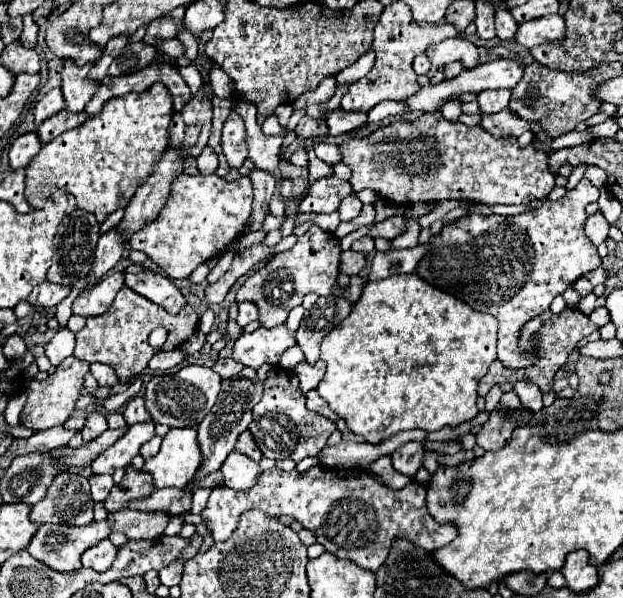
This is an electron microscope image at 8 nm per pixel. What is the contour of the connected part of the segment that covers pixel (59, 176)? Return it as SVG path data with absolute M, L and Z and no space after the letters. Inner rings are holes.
M154 83L144 93L128 93L122 97L108 99L102 111L82 125L58 135L56 139L42 145L38 155L26 167L26 199L34 209L42 209L52 187L60 187L66 193L72 193L78 201L78 207L96 215L98 223L102 223L110 213L124 209L138 185L150 175L150 167L154 159L168 145L168 127L172 119L172 95L166 91L164 83Z

